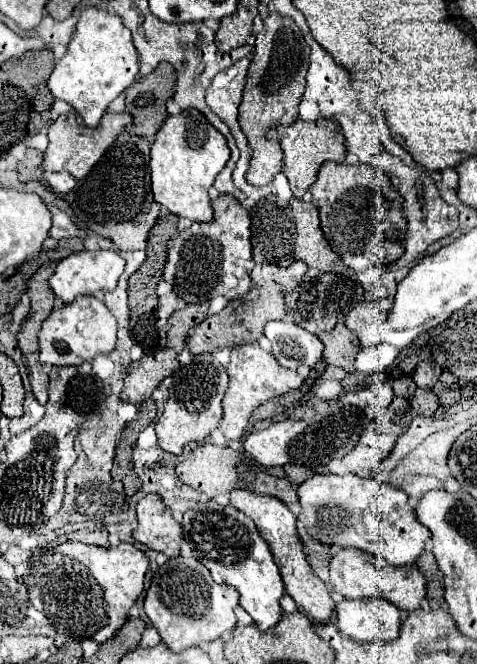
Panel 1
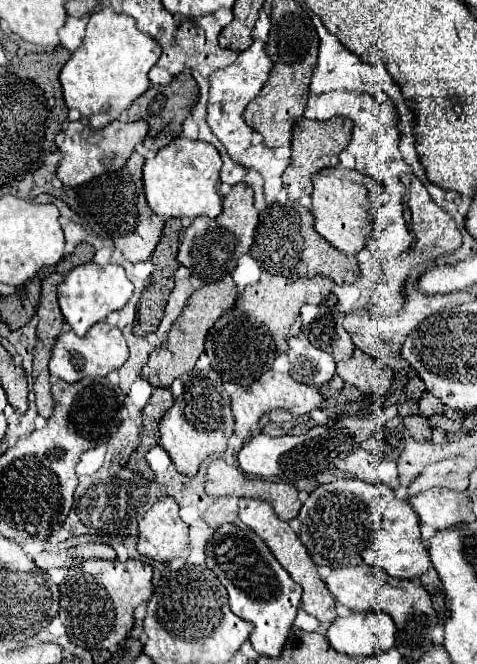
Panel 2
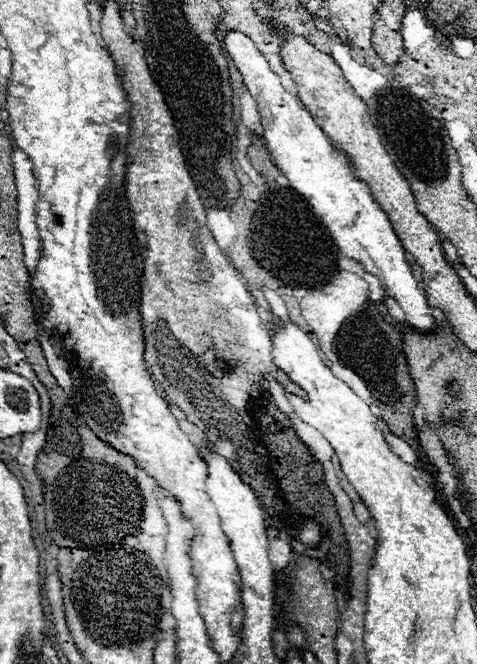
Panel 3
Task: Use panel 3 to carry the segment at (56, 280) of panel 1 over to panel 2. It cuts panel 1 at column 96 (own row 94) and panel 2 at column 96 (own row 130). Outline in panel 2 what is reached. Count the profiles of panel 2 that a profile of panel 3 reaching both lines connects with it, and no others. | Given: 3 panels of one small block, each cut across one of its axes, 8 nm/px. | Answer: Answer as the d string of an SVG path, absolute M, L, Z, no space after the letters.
M88 262L84 266L76 266L64 278L64 282L58 286L58 302L62 308L64 320L72 326L72 330L78 336L86 336L86 332L96 322L102 322L102 320L106 320L108 314L122 310L128 304L132 292L134 292L134 286L122 266L116 266L116 264L100 266L100 264Z

